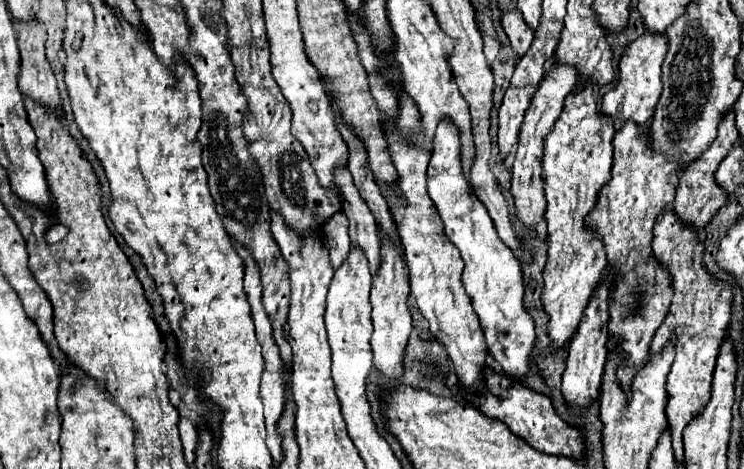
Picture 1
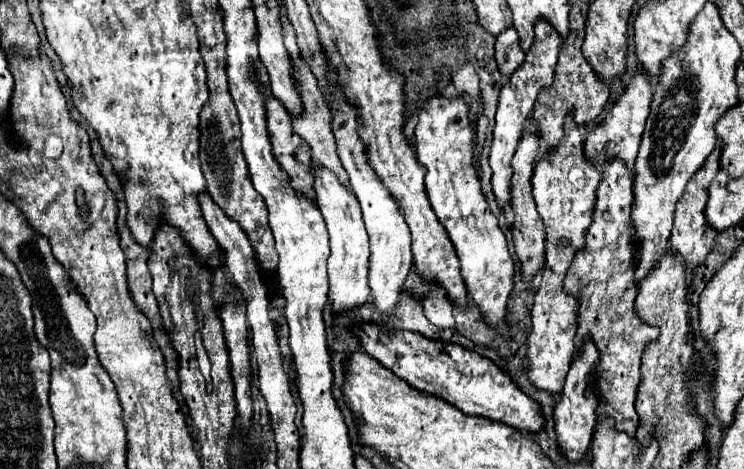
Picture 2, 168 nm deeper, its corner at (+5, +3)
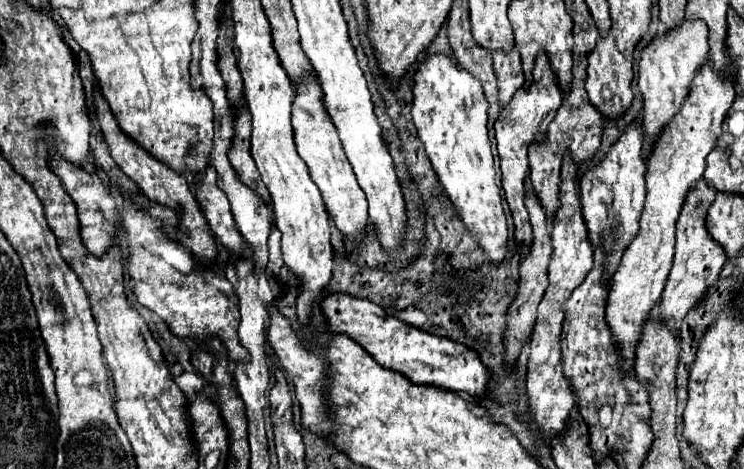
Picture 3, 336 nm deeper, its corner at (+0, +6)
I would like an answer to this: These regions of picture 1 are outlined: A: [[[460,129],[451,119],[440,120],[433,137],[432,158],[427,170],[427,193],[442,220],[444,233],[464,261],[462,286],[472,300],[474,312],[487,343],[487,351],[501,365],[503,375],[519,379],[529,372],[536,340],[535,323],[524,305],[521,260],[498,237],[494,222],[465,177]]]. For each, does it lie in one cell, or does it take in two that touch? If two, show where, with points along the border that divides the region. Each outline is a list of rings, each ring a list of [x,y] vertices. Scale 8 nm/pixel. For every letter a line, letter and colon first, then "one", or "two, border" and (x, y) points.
A: one

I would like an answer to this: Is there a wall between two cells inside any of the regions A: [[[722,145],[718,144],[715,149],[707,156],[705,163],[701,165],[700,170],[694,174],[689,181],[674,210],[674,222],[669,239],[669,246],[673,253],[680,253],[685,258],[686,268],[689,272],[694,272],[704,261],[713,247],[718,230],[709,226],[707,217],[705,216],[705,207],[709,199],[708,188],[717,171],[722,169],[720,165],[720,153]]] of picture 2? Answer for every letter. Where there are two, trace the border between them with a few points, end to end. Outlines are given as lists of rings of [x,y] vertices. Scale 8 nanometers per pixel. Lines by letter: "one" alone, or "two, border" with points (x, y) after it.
A: one

